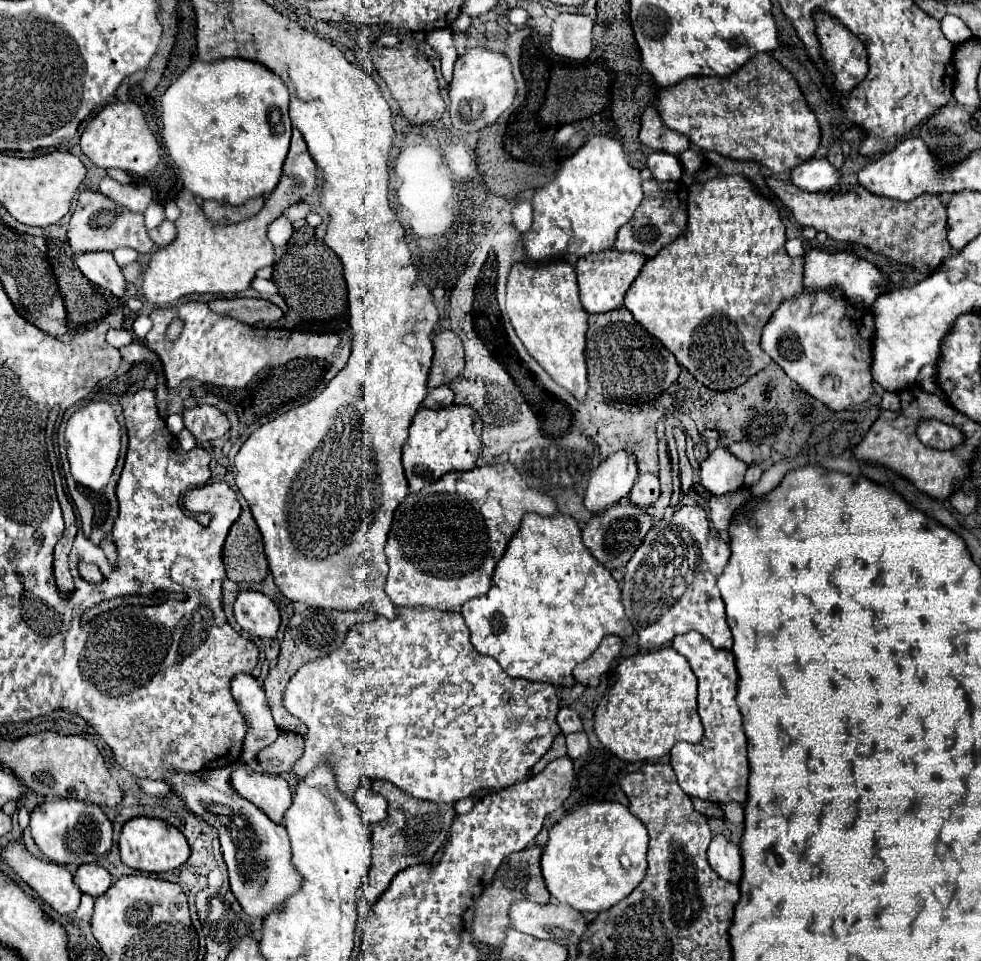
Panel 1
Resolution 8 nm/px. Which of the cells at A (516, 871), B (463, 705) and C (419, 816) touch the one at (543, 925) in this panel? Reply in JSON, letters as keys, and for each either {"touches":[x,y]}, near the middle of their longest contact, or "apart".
{"A":{"touches":[521,899]},"B":"apart","C":"apart"}

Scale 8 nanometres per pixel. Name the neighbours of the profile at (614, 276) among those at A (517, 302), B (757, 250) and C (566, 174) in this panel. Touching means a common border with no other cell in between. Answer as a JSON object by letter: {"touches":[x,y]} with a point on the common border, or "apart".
{"A":{"touches":[578,293]},"B":{"touches":[634,281]},"C":{"touches":[596,253]}}

